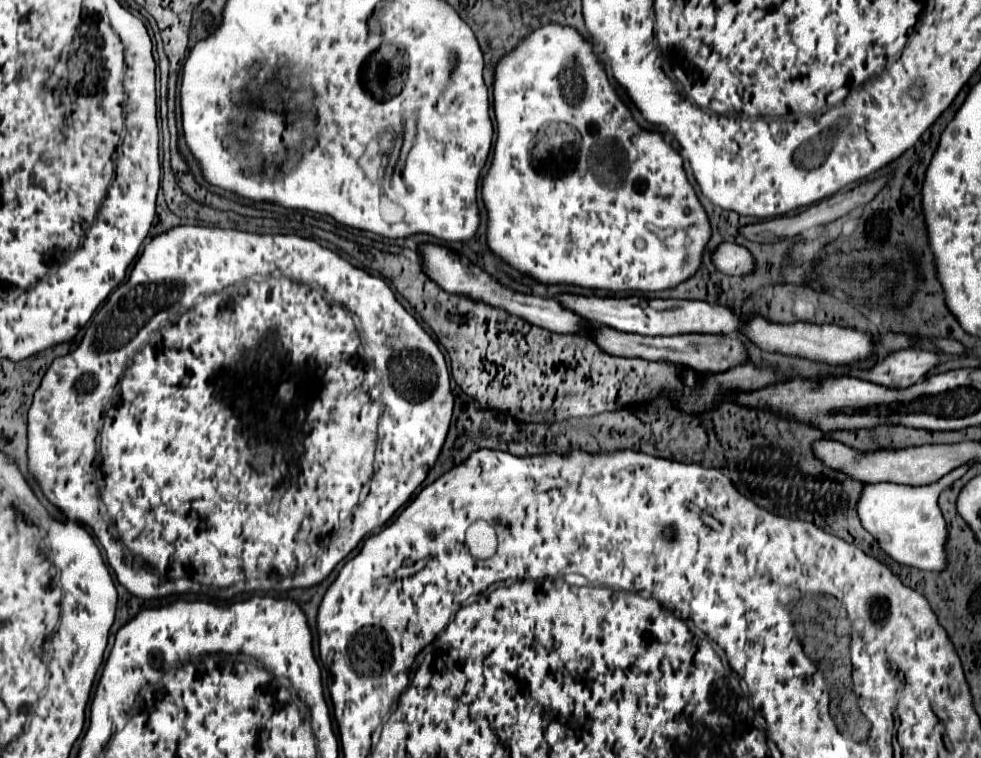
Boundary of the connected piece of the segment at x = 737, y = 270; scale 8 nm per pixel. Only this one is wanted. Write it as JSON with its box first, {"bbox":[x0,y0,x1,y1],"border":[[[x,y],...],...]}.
{"bbox":[713,243,755,277],"border":[[[721,243],[719,249],[713,253],[713,263],[721,273],[733,277],[747,275],[755,269],[755,261],[751,253],[735,243]]]}

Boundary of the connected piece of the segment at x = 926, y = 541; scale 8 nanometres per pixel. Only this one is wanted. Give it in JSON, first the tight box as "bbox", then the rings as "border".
{"bbox":[859,473,959,571],"border":[[[951,473],[941,481],[925,487],[895,485],[895,483],[867,483],[859,499],[859,519],[863,527],[879,541],[881,549],[887,555],[891,555],[895,561],[925,571],[927,569],[941,571],[947,565],[947,557],[945,557],[947,525],[937,505],[937,497],[943,491],[943,487],[951,485],[955,479],[959,477]]]}

